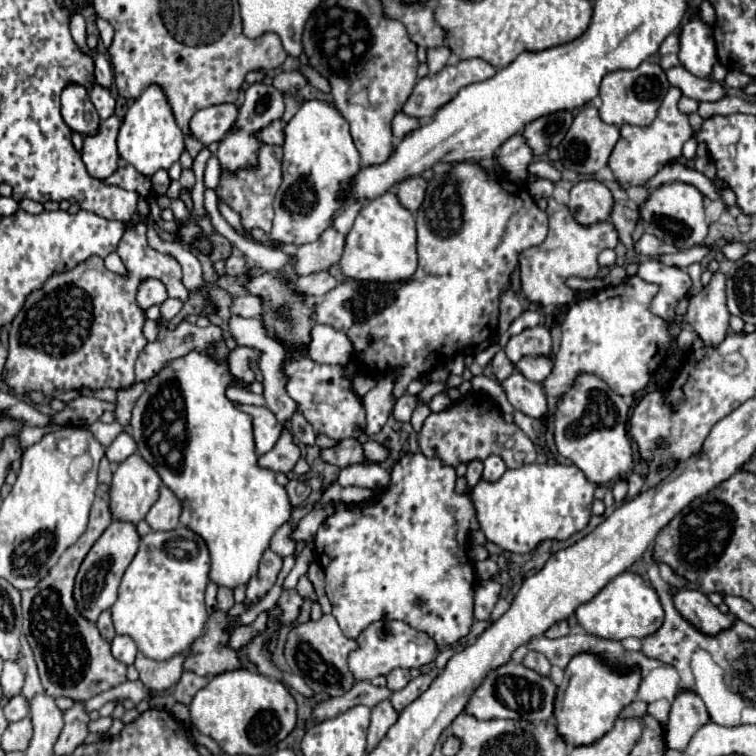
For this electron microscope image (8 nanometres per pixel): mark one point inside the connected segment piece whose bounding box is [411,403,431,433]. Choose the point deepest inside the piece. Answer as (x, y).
(422, 412)

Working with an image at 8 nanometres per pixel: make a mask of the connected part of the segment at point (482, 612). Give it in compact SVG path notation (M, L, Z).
M481 581L475 587L475 597L473 597L473 617L475 619L489 619L497 599L501 593L501 585L495 581Z

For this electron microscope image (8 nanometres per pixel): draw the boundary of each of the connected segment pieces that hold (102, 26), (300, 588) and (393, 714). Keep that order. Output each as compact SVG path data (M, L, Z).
M97 18L96 25L99 31L99 35L101 36L101 40L104 46L109 46L114 37L114 29L113 26L106 20L102 18Z
M302 576L297 585L296 585L297 592L304 598L308 598L312 601L317 601L318 597L317 594L311 584L311 582L308 580L307 576Z
M381 701L371 713L371 725L367 731L367 751L365 753L371 753L377 747L377 743L387 735L389 727L395 721L397 721L397 711L391 707L389 701Z

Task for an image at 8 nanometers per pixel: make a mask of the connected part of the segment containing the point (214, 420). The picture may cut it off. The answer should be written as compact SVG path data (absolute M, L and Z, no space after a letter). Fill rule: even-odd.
M219 339L219 341L211 343L209 347L211 347L209 353L189 351L187 355L169 361L155 377L151 377L151 379L147 381L145 393L137 399L137 403L135 403L135 407L133 407L133 417L131 417L131 427L133 427L133 431L131 431L131 437L133 437L135 443L137 443L139 455L159 473L161 481L181 499L181 503L183 503L181 525L193 529L197 535L201 535L201 537L205 539L205 543L207 543L207 547L209 547L209 553L211 553L211 573L209 573L209 579L215 581L219 587L231 587L231 589L235 589L237 585L247 583L247 581L257 573L259 559L261 559L263 551L269 547L269 541L271 541L273 533L275 533L283 523L289 521L289 517L291 517L291 505L289 505L289 497L287 497L285 487L279 485L277 479L275 479L275 471L263 469L263 467L259 467L259 463L257 463L257 453L255 453L255 443L253 443L253 429L251 429L251 419L249 419L249 415L243 413L243 411L241 411L233 401L229 401L227 395L225 395L225 391L227 391L229 387L239 387L239 383L241 383L241 379L237 379L237 377L229 371L229 349L227 349L225 339ZM171 425L173 425L173 429L177 429L177 425L181 425L181 427L183 427L183 435L163 435L163 433L167 433L167 431L171 429Z

